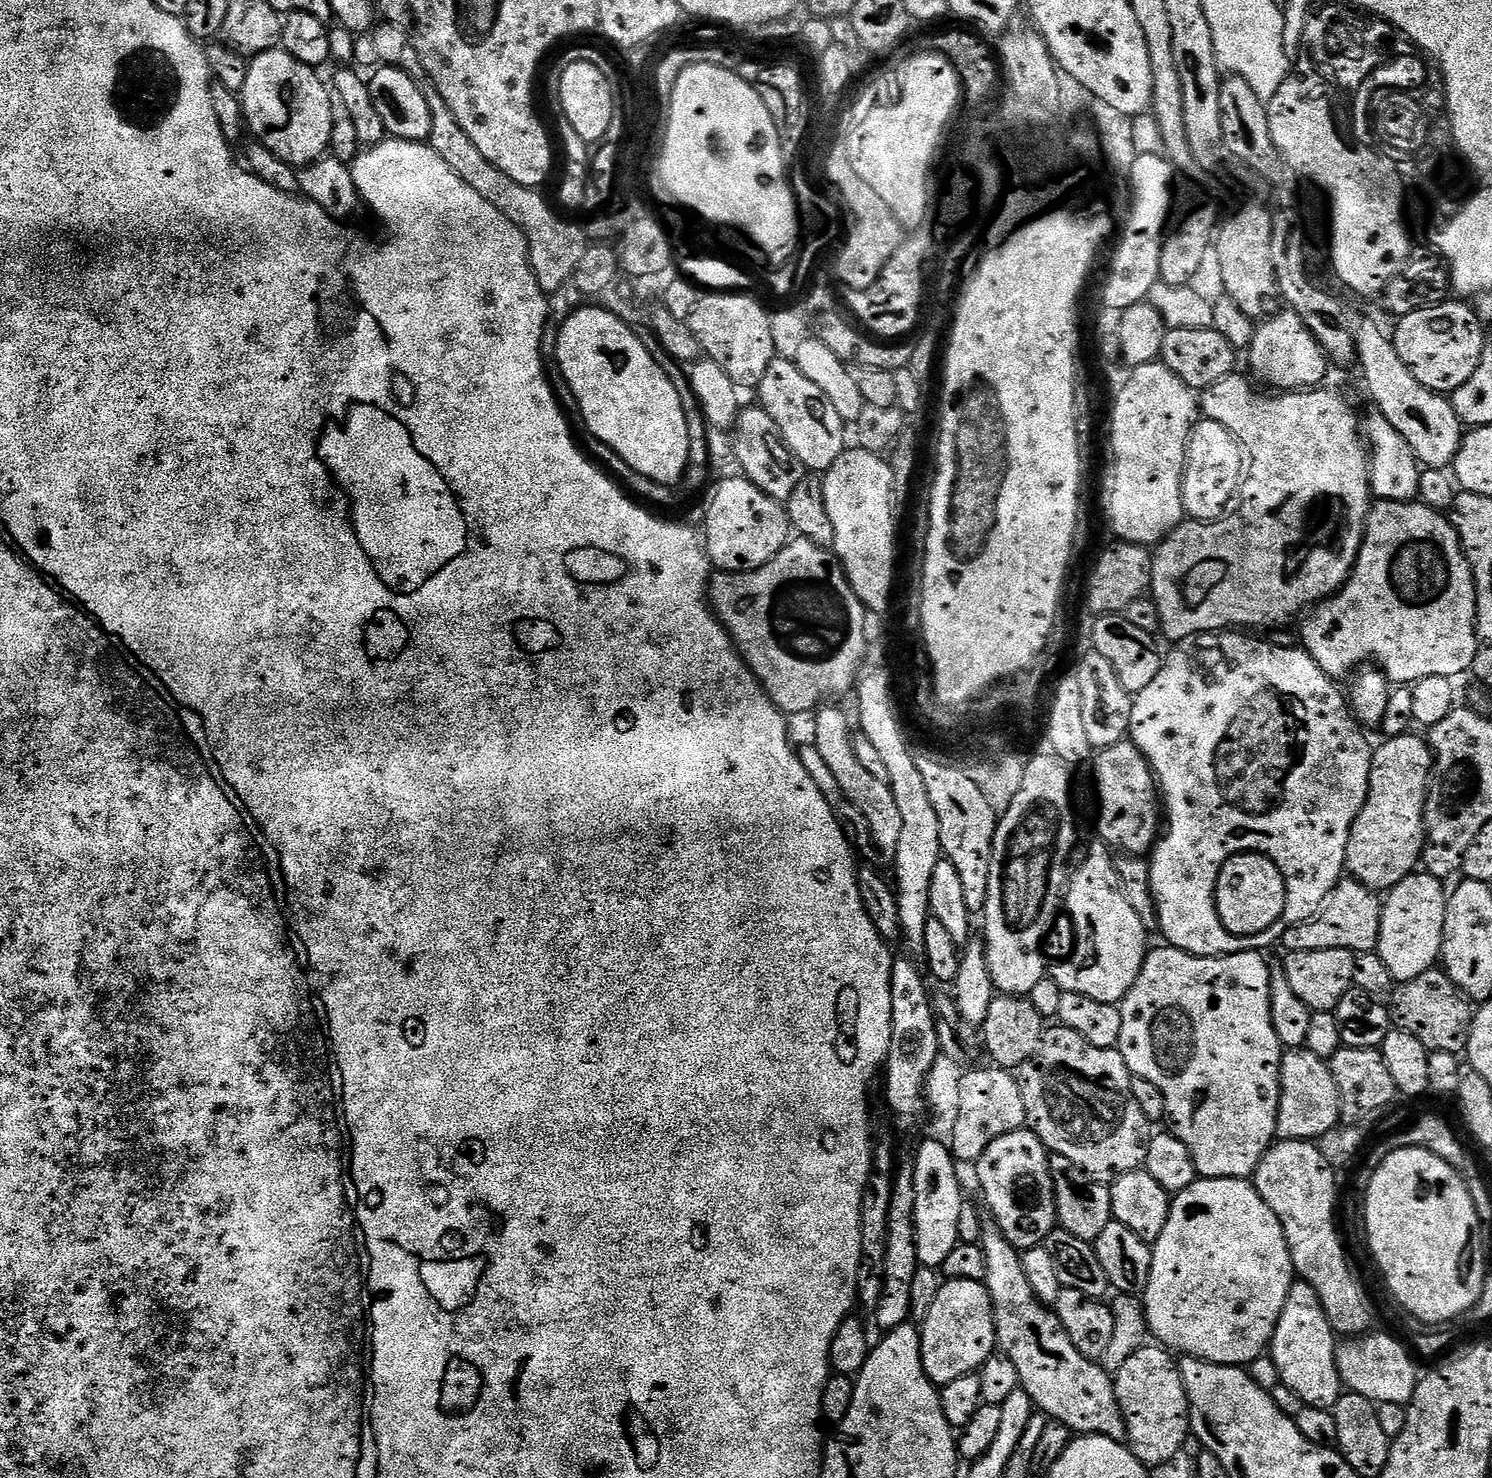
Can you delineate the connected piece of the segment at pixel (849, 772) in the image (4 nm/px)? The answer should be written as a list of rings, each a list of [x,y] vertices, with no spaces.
[[[824,706],[815,713],[816,725],[813,726],[812,732],[814,743],[818,754],[822,754],[822,759],[826,761],[827,768],[834,774],[834,779],[838,781],[838,786],[846,796],[846,798],[861,812],[863,823],[867,827],[867,835],[870,837],[871,843],[876,844],[876,848],[882,855],[888,858],[895,857],[896,847],[898,846],[898,837],[902,834],[902,814],[898,811],[898,804],[894,802],[892,787],[888,785],[887,780],[879,780],[874,778],[874,774],[870,774],[868,770],[860,762],[858,756],[854,754],[854,746],[852,738],[854,728],[848,725],[848,716],[840,708],[828,708],[832,706]]]

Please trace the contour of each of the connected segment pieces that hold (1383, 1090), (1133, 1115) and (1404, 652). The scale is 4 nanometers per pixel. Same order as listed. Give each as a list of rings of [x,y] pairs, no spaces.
[[[1341,1046],[1328,1060],[1328,1068],[1334,1074],[1334,1086],[1338,1086],[1340,1099],[1340,1124],[1350,1126],[1371,1125],[1371,1120],[1379,1112],[1384,1112],[1395,1100],[1398,1093],[1394,1086],[1394,1077],[1386,1067],[1386,1058],[1379,1048],[1345,1048]]]
[[[1063,1026],[1055,1027],[1045,1027],[1038,1050],[1034,1050],[1032,1057],[1026,1062],[1022,1062],[1015,1073],[1015,1078],[1022,1090],[1022,1106],[1026,1106],[1027,1127],[1035,1132],[1036,1137],[1044,1143],[1044,1147],[1048,1149],[1049,1153],[1061,1156],[1062,1158],[1070,1158],[1070,1162],[1074,1162],[1074,1166],[1082,1169],[1087,1174],[1089,1180],[1110,1186],[1122,1174],[1130,1174],[1131,1172],[1143,1169],[1148,1141],[1154,1135],[1153,1125],[1146,1118],[1146,1114],[1142,1114],[1142,1106],[1138,1106],[1138,1101],[1134,1098],[1134,1090],[1130,1090],[1130,1082],[1133,1075],[1128,1071],[1119,1047],[1099,1048],[1098,1046],[1090,1046],[1090,1042],[1086,1042],[1086,1038],[1082,1038],[1082,1034],[1074,1034],[1074,1030]]]
[[[1376,500],[1368,513],[1368,521],[1364,523],[1364,541],[1352,575],[1348,577],[1348,581],[1339,592],[1335,592],[1327,600],[1315,605],[1300,622],[1301,641],[1299,640],[1299,643],[1304,651],[1312,656],[1317,666],[1331,680],[1337,682],[1343,682],[1344,679],[1347,681],[1361,666],[1371,665],[1368,664],[1371,660],[1377,660],[1380,663],[1377,664],[1379,671],[1388,677],[1388,683],[1392,686],[1411,686],[1417,684],[1422,678],[1439,676],[1457,678],[1456,676],[1462,675],[1463,672],[1467,673],[1476,657],[1476,584],[1472,581],[1472,571],[1468,565],[1468,559],[1464,556],[1464,547],[1460,544],[1456,529],[1452,527],[1451,519],[1419,502]]]

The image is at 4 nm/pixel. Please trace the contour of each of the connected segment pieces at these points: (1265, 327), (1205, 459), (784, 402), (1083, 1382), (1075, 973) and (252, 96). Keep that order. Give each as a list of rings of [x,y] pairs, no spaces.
[[[1291,310],[1283,311],[1269,315],[1257,327],[1254,342],[1246,350],[1248,364],[1252,367],[1251,375],[1257,381],[1260,379],[1262,383],[1269,384],[1272,387],[1269,389],[1281,393],[1315,389],[1323,385],[1320,383],[1327,378],[1330,361],[1302,318],[1298,318],[1298,314]]]
[[[1207,418],[1197,419],[1188,436],[1188,446],[1184,449],[1182,502],[1185,517],[1192,522],[1221,519],[1229,511],[1227,508],[1232,495],[1241,491],[1245,472],[1246,457],[1230,430],[1226,430],[1222,422],[1214,422]]]
[[[791,359],[773,360],[758,386],[759,392],[759,407],[766,410],[766,414],[780,431],[784,445],[795,456],[797,464],[817,474],[823,474],[830,466],[834,466],[834,462],[846,451],[845,425],[838,418],[836,411],[828,405],[827,400],[820,395],[818,386],[814,386]]]
[[[994,1222],[981,1227],[979,1245],[986,1258],[986,1274],[982,1283],[992,1299],[996,1347],[1010,1358],[1033,1405],[1049,1421],[1066,1426],[1069,1433],[1127,1441],[1128,1431],[1116,1402],[1113,1377],[1097,1361],[1078,1354],[1074,1342],[1070,1342],[1070,1334],[1062,1330],[1062,1322],[1055,1311],[1042,1303],[1034,1290],[1030,1290],[1026,1270],[1022,1270],[1021,1253]]]
[[[1093,840],[1084,865],[1071,873],[1066,889],[1066,912],[1072,915],[1076,949],[1065,964],[1051,965],[1050,978],[1063,992],[1086,994],[1086,998],[1119,1005],[1142,970],[1144,957],[1150,951],[1150,933],[1122,898],[1113,853],[1103,840]]]
[[[273,50],[251,57],[242,89],[247,131],[252,131],[266,150],[297,170],[313,164],[329,151],[334,100],[329,85],[316,76],[319,76],[317,69],[298,62],[289,52]]]

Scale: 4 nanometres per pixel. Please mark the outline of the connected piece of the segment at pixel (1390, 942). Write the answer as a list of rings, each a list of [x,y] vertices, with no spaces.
[[[1420,870],[1398,882],[1398,886],[1391,888],[1383,897],[1380,937],[1376,943],[1376,951],[1380,953],[1382,962],[1386,962],[1397,984],[1405,984],[1410,982],[1410,978],[1418,978],[1418,974],[1426,974],[1426,970],[1437,967],[1441,959],[1444,919],[1448,905],[1444,887],[1436,877]]]

